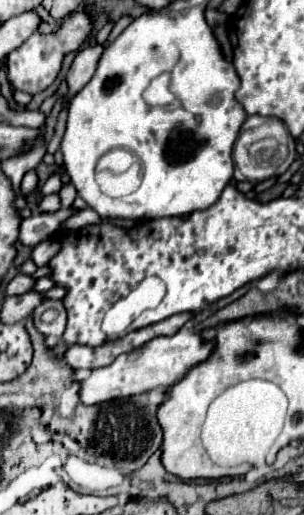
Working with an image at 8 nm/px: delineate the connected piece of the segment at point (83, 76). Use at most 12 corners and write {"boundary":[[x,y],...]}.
{"boundary":[[102,45],[82,49],[68,75],[62,107],[92,79]]}

